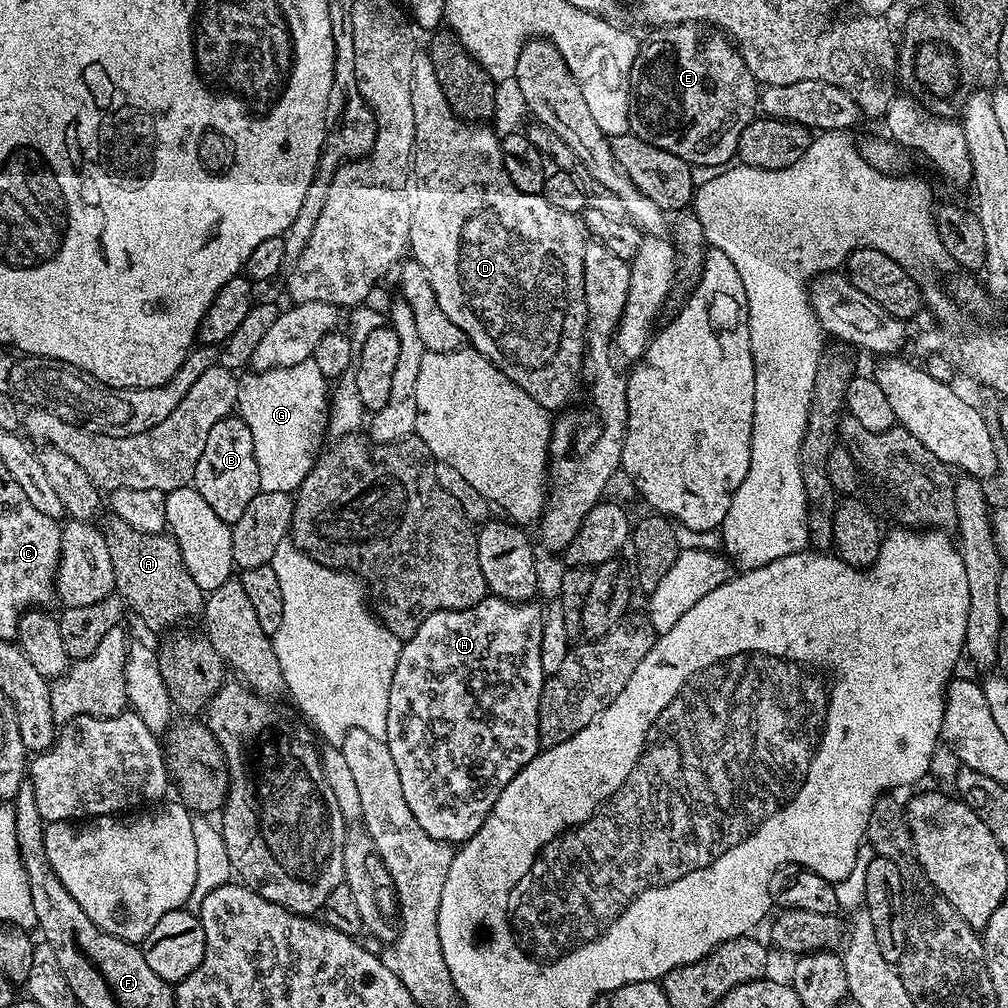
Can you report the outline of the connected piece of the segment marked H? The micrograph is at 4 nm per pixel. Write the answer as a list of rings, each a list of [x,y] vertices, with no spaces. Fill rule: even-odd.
[[[489,595],[473,608],[430,614],[430,618],[426,618],[426,622],[418,626],[418,630],[410,639],[403,641],[400,657],[394,670],[394,678],[390,682],[390,698],[386,710],[386,743],[390,750],[390,758],[394,758],[394,766],[398,770],[406,806],[410,806],[410,814],[414,814],[418,826],[422,826],[422,830],[426,830],[430,838],[442,840],[445,844],[453,846],[463,844],[479,830],[482,822],[486,822],[502,790],[506,790],[506,786],[510,786],[513,778],[542,751],[538,734],[538,710],[546,679],[542,670],[543,625],[544,608],[536,605],[536,602],[513,602]]]

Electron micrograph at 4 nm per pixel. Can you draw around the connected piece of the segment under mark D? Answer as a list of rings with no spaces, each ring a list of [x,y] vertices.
[[[427,54],[417,55],[412,75],[412,101],[414,102],[414,150],[412,151],[412,170],[410,173],[410,238],[408,248],[411,259],[417,260],[426,270],[430,278],[430,286],[434,286],[434,294],[438,294],[438,306],[442,306],[446,318],[464,332],[465,341],[485,358],[506,378],[510,378],[519,388],[526,390],[530,398],[549,410],[560,410],[572,396],[576,388],[576,376],[582,372],[582,357],[586,352],[586,325],[588,311],[584,301],[584,263],[582,254],[586,243],[586,229],[581,217],[575,212],[558,210],[542,194],[526,194],[514,186],[510,174],[504,165],[504,149],[501,137],[480,122],[469,122],[461,118],[456,109],[452,107],[442,86],[438,74],[432,65],[432,57]]]

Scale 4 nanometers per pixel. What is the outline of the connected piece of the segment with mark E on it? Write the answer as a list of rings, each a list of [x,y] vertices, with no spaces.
[[[703,22],[670,24],[655,29],[656,33],[641,43],[632,67],[632,102],[634,116],[644,129],[643,135],[654,146],[678,154],[693,166],[701,164],[710,170],[727,165],[738,150],[742,130],[758,116],[758,81],[744,61],[739,47],[723,31]]]

